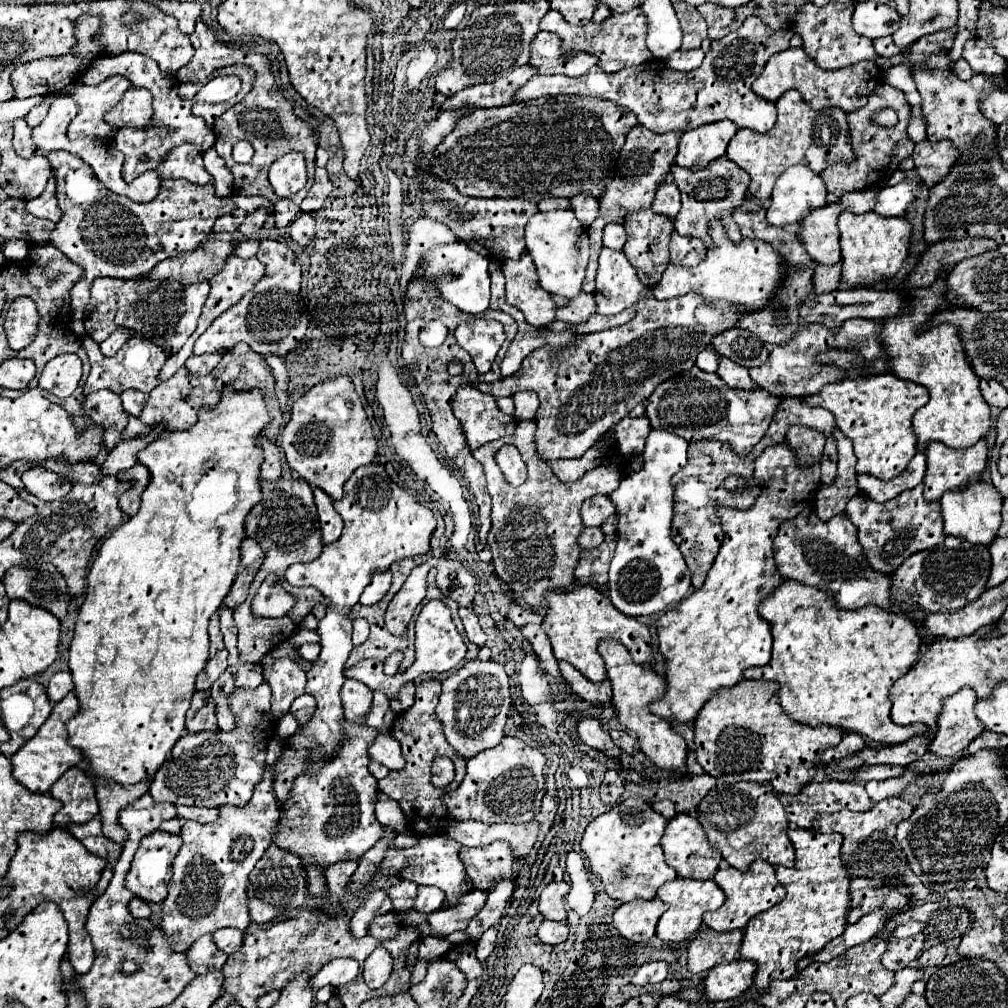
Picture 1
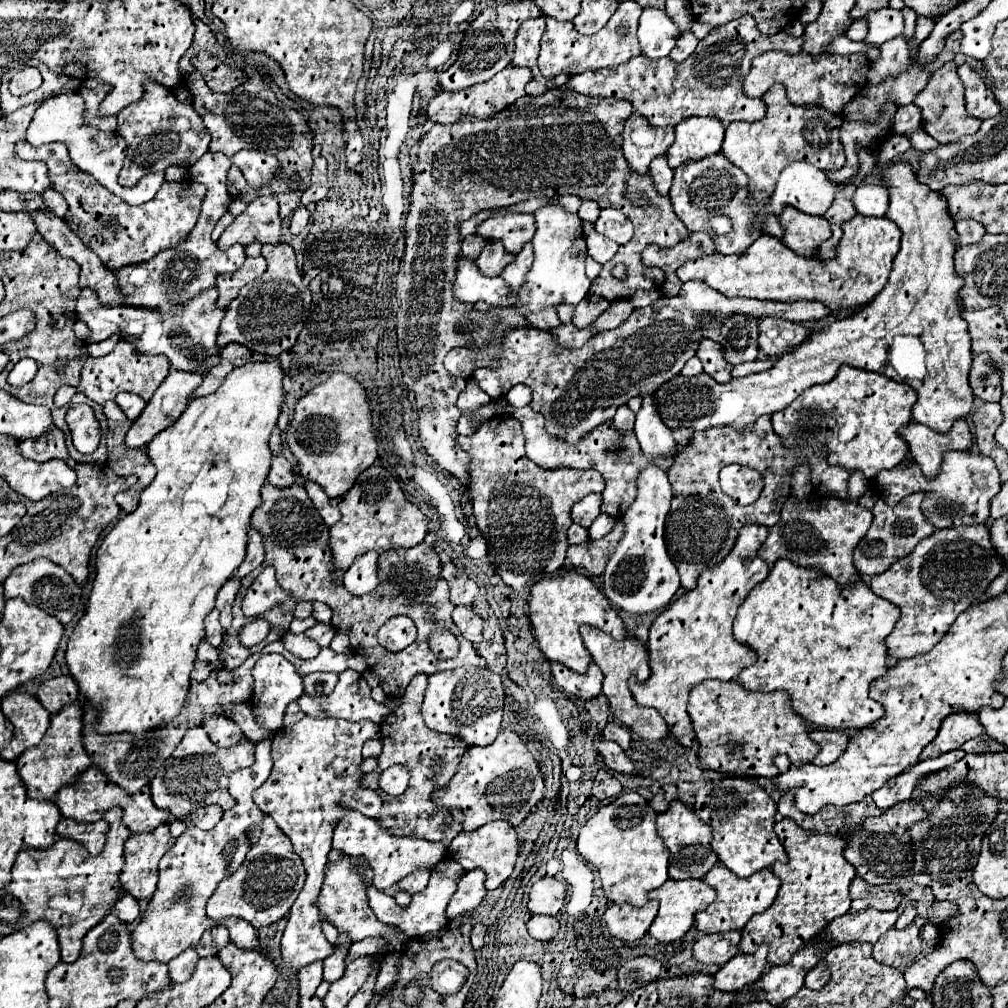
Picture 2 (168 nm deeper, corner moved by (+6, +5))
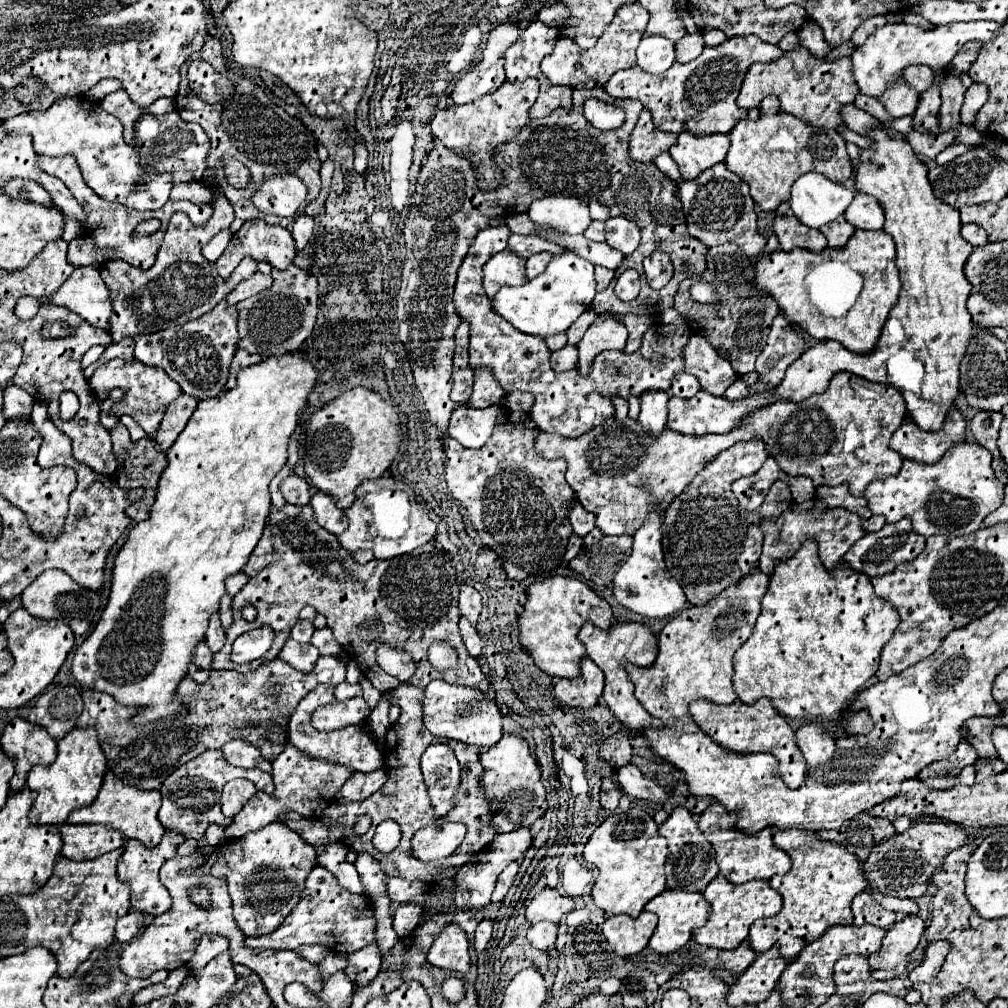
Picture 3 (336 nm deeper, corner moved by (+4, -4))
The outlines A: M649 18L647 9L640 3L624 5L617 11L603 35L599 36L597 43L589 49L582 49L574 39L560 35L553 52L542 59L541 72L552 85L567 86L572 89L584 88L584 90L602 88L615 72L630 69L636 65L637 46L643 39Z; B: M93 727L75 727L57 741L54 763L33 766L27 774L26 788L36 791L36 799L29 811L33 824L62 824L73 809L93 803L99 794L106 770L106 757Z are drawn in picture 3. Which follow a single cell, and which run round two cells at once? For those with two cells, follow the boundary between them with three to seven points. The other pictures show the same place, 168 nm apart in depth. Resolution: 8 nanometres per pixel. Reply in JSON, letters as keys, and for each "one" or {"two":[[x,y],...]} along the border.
{"A":"one","B":"one"}

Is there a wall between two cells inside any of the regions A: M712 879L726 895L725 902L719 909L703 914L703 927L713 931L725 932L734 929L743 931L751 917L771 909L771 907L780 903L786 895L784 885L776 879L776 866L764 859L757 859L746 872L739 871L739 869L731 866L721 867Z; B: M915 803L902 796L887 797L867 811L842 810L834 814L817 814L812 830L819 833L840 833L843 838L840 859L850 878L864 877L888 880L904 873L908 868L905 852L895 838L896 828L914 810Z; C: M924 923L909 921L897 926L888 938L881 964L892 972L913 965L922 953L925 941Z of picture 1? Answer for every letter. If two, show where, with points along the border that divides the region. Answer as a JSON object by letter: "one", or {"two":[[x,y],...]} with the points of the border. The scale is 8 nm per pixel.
{"A":"one","B":"one","C":{"two":[[922,931],[905,937],[891,936]]}}

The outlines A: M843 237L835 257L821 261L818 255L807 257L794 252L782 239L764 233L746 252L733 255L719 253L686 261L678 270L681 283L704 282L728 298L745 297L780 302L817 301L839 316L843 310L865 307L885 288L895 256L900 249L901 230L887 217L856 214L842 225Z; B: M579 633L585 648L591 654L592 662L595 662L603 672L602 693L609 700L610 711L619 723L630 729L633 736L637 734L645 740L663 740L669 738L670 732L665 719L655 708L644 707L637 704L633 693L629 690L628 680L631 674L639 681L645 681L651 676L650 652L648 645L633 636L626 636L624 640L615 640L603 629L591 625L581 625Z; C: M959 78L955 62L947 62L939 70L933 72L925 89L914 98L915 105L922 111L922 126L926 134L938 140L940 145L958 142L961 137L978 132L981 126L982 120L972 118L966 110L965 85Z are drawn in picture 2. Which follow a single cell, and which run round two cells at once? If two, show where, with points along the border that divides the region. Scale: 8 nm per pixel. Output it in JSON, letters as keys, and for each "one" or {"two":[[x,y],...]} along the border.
{"A":"one","B":"one","C":"one"}

